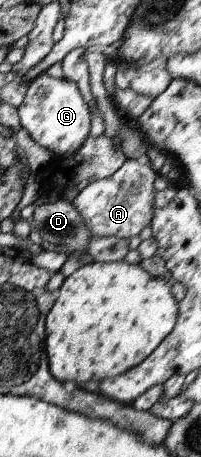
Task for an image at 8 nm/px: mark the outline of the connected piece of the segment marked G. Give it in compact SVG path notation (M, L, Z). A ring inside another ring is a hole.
M45 72L31 80L23 102L18 106L18 114L20 124L29 132L29 136L37 144L59 156L77 152L83 146L85 138L89 136L91 128L89 105L81 96L77 84L65 77L55 80Z

